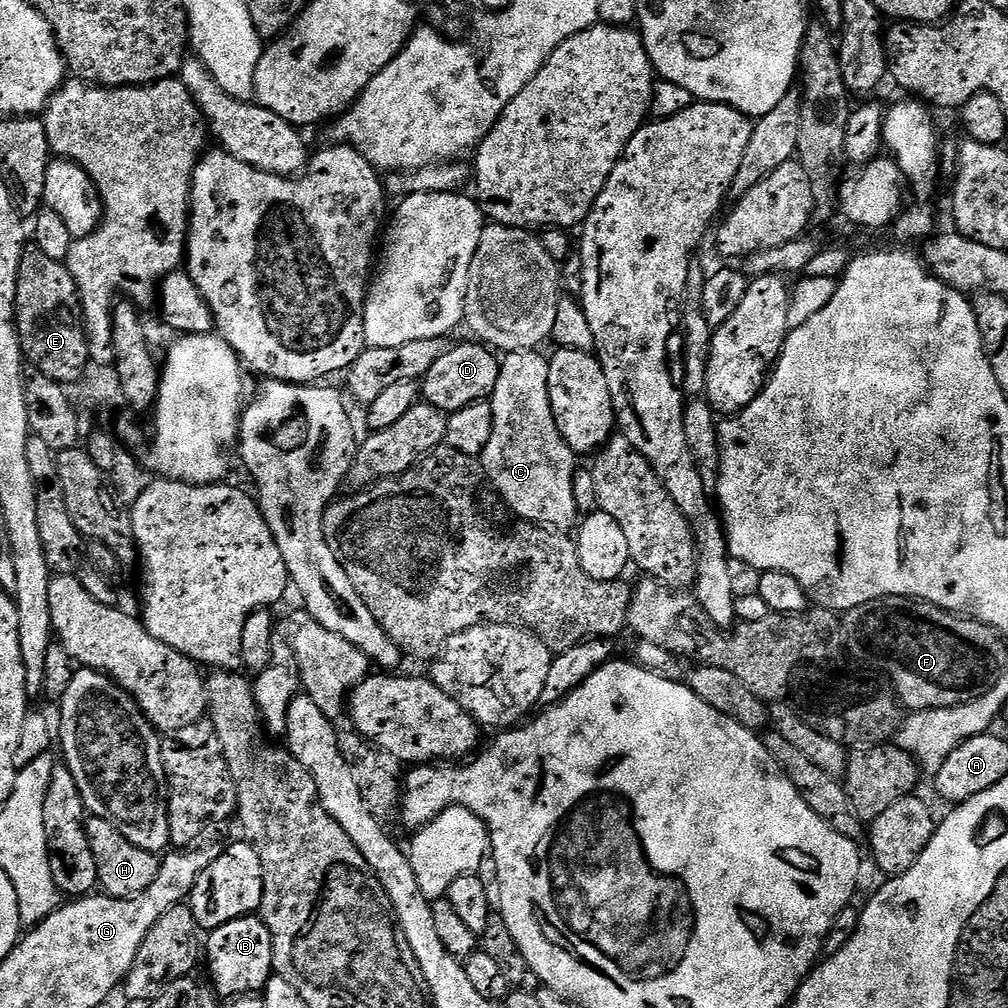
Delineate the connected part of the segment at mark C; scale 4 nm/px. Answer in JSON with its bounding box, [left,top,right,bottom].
[478,350,578,530]

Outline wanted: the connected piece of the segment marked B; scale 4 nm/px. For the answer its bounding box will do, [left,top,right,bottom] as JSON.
[206,915,274,998]

